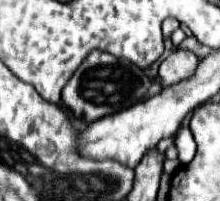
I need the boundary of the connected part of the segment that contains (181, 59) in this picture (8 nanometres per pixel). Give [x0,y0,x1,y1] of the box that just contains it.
[159,50,199,88]

